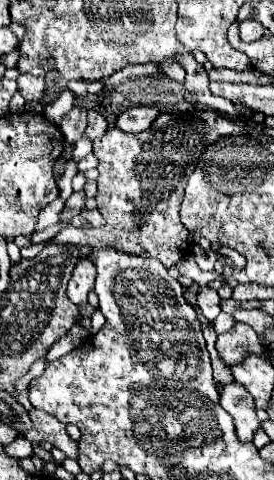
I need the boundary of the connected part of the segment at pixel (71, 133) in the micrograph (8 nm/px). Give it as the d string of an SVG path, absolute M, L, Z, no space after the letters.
M73 107L67 115L63 115L63 121L61 121L59 127L61 127L63 135L65 135L65 141L75 143L85 133L87 111L83 107Z

